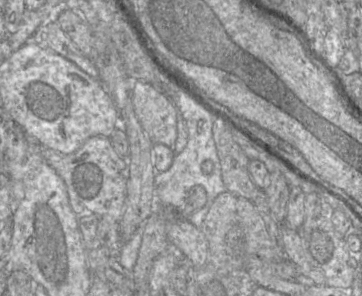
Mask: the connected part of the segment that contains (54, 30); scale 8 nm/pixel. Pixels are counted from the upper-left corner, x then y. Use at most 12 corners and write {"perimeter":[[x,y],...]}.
{"perimeter":[[48,21],[32,38],[99,79],[93,61],[80,52],[57,22]]}

